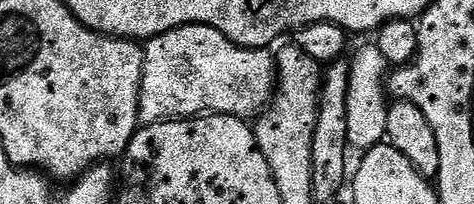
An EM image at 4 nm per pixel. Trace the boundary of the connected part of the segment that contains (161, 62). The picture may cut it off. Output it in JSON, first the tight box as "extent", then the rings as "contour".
{"extent":[139,24,275,125],"contour":[[[184,24],[154,36],[143,48],[143,74],[139,94],[139,121],[142,125],[164,120],[184,120],[206,114],[237,116],[248,121],[268,105],[275,91],[275,56],[263,48],[241,48],[219,30],[202,24]]]}

